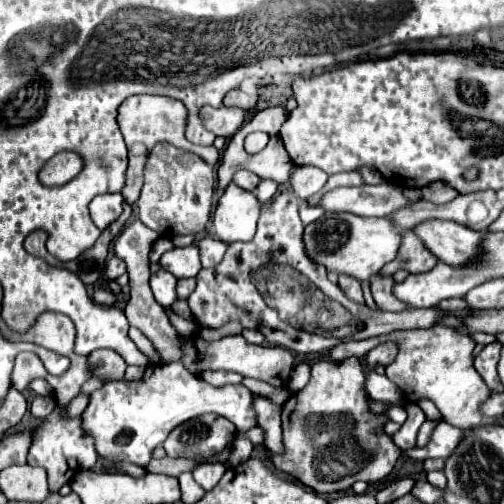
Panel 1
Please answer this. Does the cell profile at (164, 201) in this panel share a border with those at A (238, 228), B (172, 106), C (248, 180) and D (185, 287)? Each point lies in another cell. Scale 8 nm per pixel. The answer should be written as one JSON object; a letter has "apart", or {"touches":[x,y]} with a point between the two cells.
{"A":{"touches":[212,210]},"B":{"touches":[174,146]},"C":"apart","D":"apart"}

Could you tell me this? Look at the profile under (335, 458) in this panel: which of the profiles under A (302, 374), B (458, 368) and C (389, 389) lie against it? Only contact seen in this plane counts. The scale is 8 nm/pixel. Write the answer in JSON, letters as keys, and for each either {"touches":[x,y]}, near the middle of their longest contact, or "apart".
{"A":{"touches":[308,380]},"B":{"touches":[345,358]},"C":{"touches":[365,386]}}

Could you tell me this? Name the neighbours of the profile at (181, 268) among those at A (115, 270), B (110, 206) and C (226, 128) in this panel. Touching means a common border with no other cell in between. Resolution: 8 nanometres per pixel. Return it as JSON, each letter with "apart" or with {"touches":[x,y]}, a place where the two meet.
{"A":"apart","B":"apart","C":"apart"}

